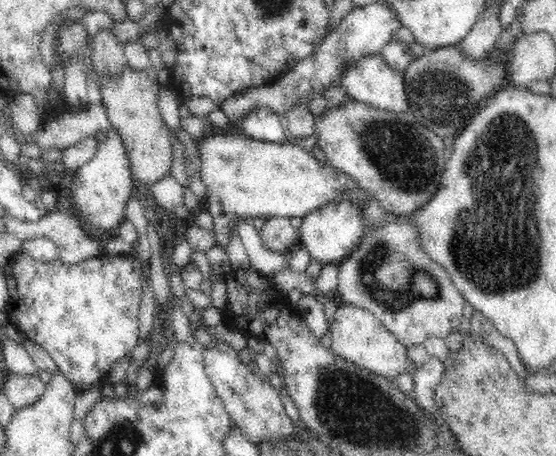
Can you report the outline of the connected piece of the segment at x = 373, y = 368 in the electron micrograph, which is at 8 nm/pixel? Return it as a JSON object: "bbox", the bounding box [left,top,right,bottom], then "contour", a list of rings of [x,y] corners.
{"bbox":[329,303,409,379],"contour":[[[338,303],[334,318],[329,330],[332,340],[329,349],[333,354],[381,377],[396,379],[409,369],[407,347],[385,330],[385,325],[373,313],[360,307]]]}

